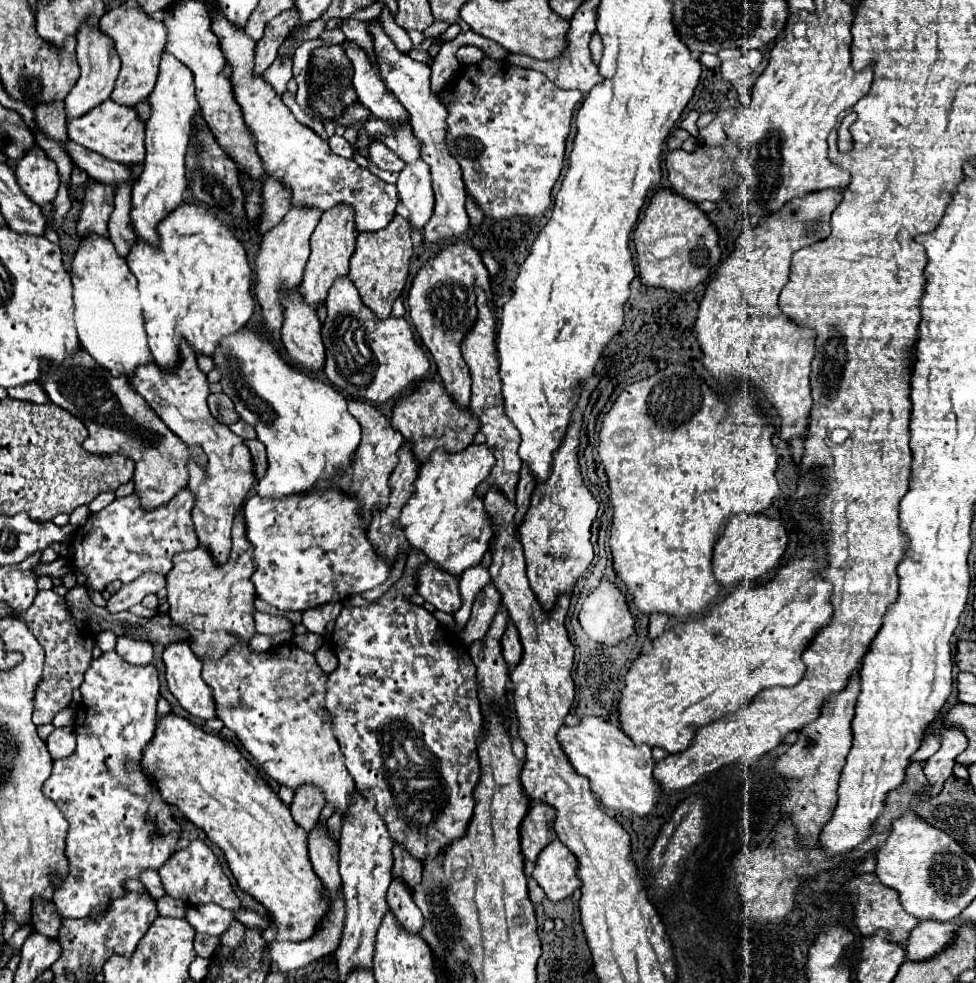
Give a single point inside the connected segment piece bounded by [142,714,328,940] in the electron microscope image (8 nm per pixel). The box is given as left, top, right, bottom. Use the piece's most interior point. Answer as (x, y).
(204, 776)

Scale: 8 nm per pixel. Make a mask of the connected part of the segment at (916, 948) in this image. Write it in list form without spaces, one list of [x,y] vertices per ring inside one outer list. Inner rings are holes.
[[[920,922],[906,940],[906,956],[910,960],[926,960],[938,954],[954,938],[956,924],[938,924],[938,922]]]

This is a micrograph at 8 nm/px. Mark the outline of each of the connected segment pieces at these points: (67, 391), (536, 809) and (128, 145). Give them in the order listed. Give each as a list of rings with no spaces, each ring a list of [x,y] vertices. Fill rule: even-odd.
[[[84,350],[70,360],[70,364],[62,364],[64,368],[54,372],[42,388],[46,390],[50,402],[70,410],[70,414],[78,416],[86,428],[88,438],[84,440],[84,448],[92,454],[112,456],[124,454],[134,460],[136,470],[136,496],[140,498],[140,506],[144,510],[154,510],[162,504],[168,504],[182,488],[188,486],[188,462],[194,460],[200,468],[206,468],[208,460],[198,448],[186,446],[166,424],[152,412],[152,408],[138,396],[128,380],[122,376],[114,378],[104,368],[94,364],[92,356]]]
[[[536,802],[522,826],[520,826],[520,842],[522,842],[522,854],[530,860],[530,862],[536,862],[538,860],[538,854],[552,842],[556,840],[556,832],[554,832],[554,822],[556,818],[556,812],[552,806],[544,804],[544,802]]]
[[[106,100],[100,106],[92,108],[88,114],[84,114],[82,118],[68,122],[68,136],[72,142],[76,142],[96,154],[102,154],[108,160],[114,160],[114,162],[120,162],[126,166],[144,162],[144,152],[146,152],[144,150],[144,132],[146,132],[146,122],[140,120],[136,110],[118,106],[114,100]]]

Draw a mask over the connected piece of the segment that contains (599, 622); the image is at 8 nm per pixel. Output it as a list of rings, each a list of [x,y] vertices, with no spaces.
[[[602,580],[586,598],[578,618],[592,642],[616,646],[634,634],[634,618],[626,596],[608,580]]]

